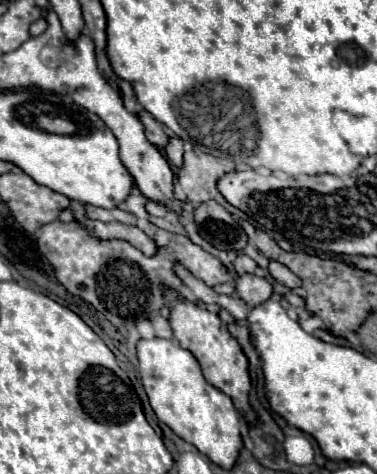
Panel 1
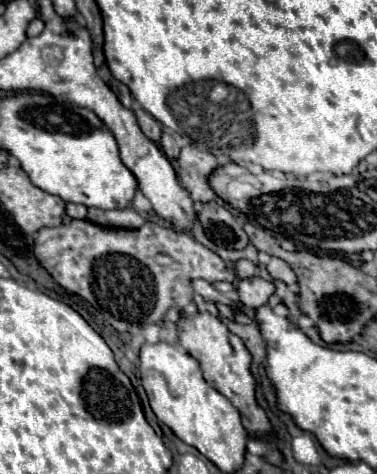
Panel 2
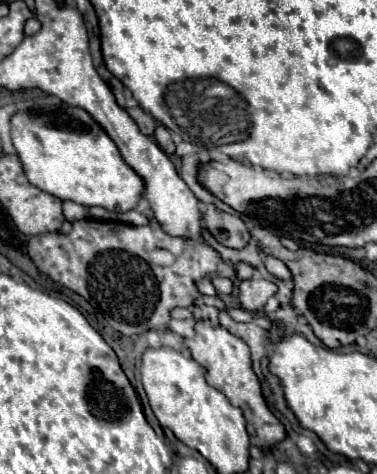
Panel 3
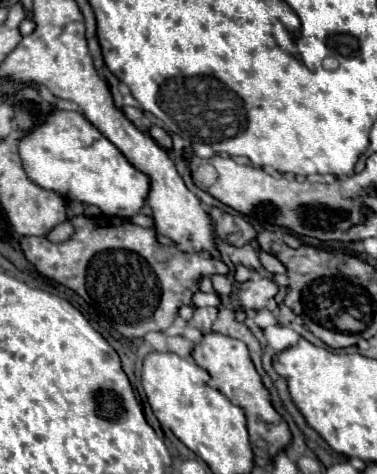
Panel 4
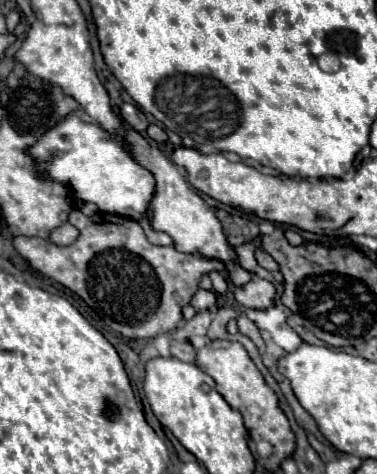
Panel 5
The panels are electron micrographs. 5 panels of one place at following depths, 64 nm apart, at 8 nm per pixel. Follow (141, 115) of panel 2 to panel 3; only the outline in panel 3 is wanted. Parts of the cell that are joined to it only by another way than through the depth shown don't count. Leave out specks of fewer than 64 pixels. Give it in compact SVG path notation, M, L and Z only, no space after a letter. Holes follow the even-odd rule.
M136 106L136 108L128 108L128 114L134 118L134 122L140 126L140 130L146 134L146 136L152 136L154 134L154 130L156 130L156 120L148 114L148 112L144 112L140 106Z

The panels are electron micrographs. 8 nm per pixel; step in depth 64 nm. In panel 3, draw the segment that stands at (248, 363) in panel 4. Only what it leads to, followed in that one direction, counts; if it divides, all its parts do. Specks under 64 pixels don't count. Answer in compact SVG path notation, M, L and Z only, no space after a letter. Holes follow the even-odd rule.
M196 320L194 324L194 336L192 338L184 338L186 348L190 350L192 358L206 368L206 380L212 388L220 390L230 404L238 406L246 418L246 428L248 428L248 436L250 442L256 446L274 446L276 442L280 442L286 432L284 426L280 424L280 420L268 410L264 398L262 398L262 390L260 390L260 382L252 370L252 360L250 360L250 348L238 338L232 336L226 328L220 328L220 324L214 324L210 320Z

